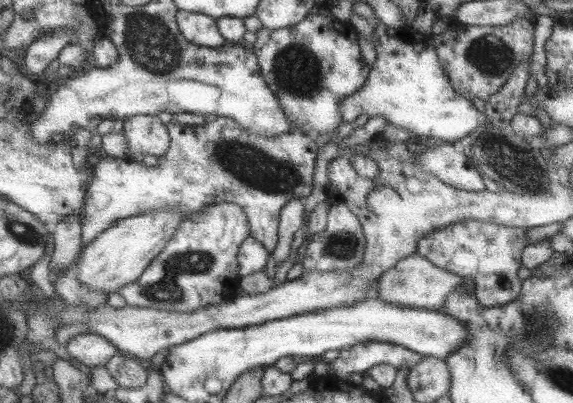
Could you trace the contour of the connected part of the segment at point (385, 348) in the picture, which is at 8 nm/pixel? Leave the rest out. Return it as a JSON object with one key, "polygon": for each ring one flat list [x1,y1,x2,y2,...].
{"polygon":[[370,342,364,344,357,344,352,348,346,348,340,352,340,356,331,363,331,369,334,369,334,374,338,378,349,380,350,376,356,372,364,373,369,368,376,367,377,364,392,364,394,368,406,368,410,370,412,366,416,366,423,356,410,350,409,348,392,344,388,342]]}

